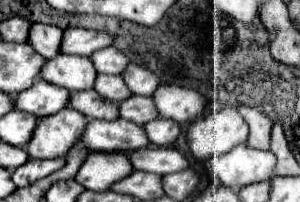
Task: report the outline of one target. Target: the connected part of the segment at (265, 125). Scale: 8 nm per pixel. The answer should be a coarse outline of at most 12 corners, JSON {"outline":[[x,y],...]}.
{"outline":[[239,106],[251,130],[247,146],[269,150],[273,122],[263,112]]}

